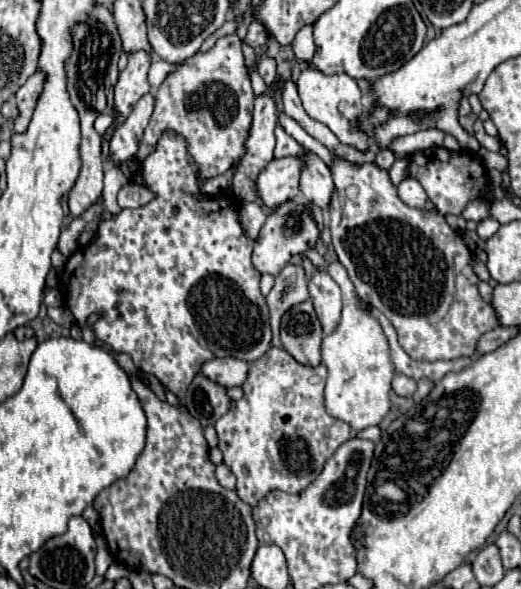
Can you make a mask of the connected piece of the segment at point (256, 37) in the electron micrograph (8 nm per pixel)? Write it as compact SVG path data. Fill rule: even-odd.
M253 21L253 23L249 25L249 29L247 29L247 37L245 37L243 41L255 49L255 47L259 47L259 45L265 45L265 43L267 43L267 37L269 37L267 29L265 29L261 23Z

